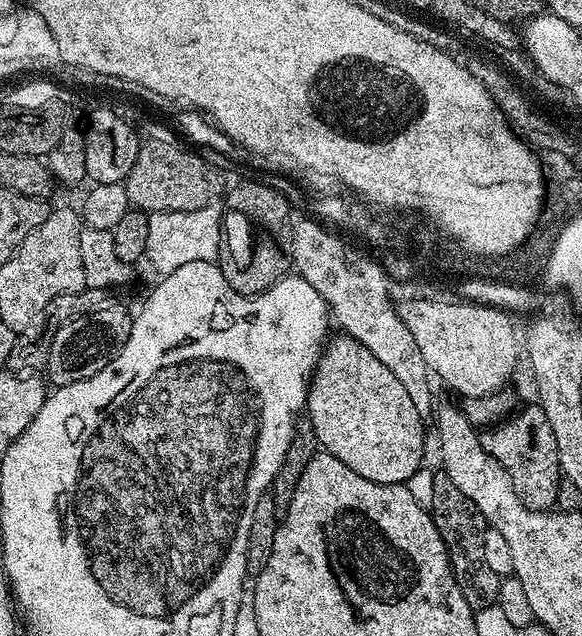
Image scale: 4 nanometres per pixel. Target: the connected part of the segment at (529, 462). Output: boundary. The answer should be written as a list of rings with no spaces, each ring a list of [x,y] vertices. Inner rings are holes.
[[[531,404],[520,410],[481,431],[484,452],[496,459],[504,468],[504,472],[508,472],[508,480],[512,480],[512,488],[516,488],[516,496],[520,496],[522,503],[533,510],[549,510],[558,501],[558,486],[563,479],[556,452],[556,435],[548,424],[548,416],[544,416],[542,406]]]

